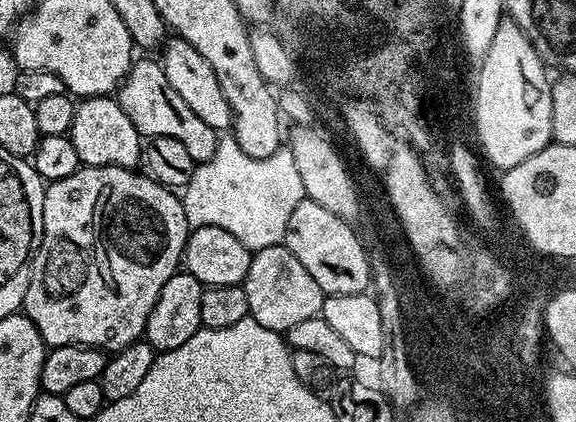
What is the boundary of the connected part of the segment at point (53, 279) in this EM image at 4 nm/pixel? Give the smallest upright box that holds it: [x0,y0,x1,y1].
[22,166,189,353]

